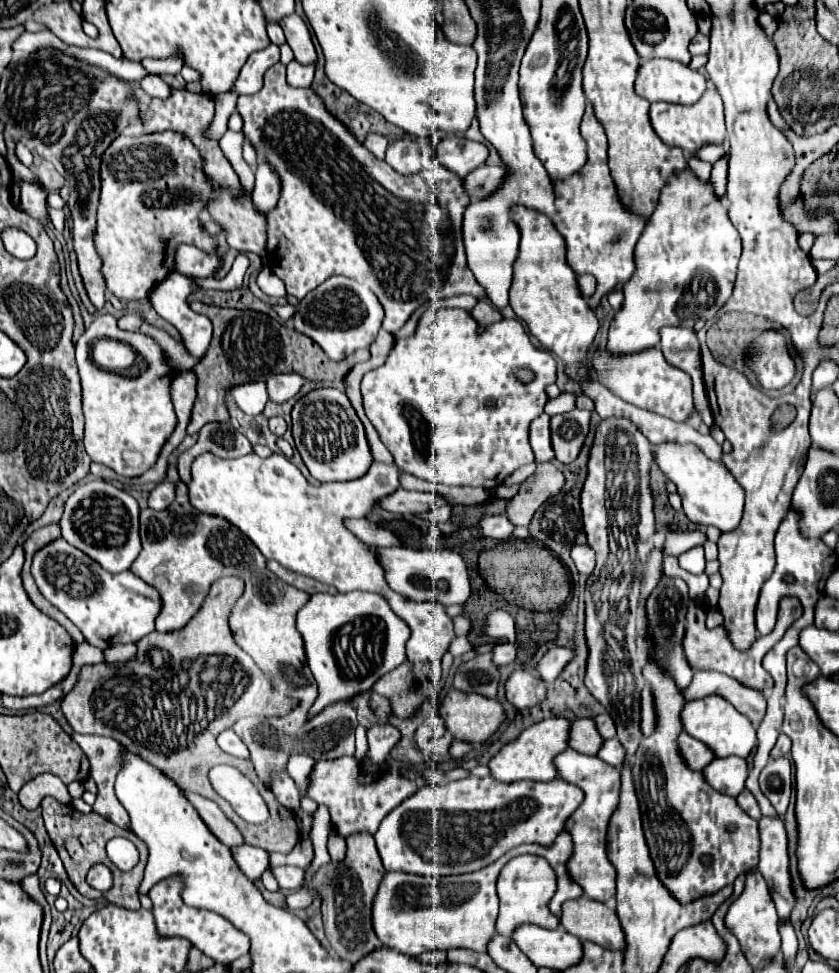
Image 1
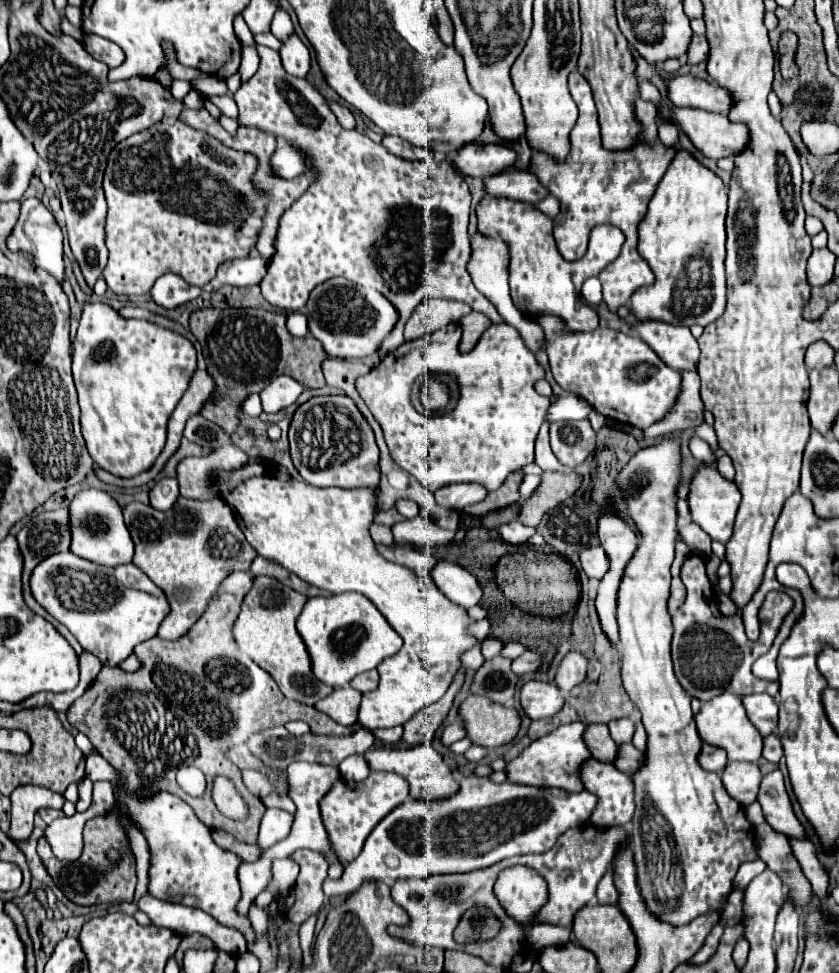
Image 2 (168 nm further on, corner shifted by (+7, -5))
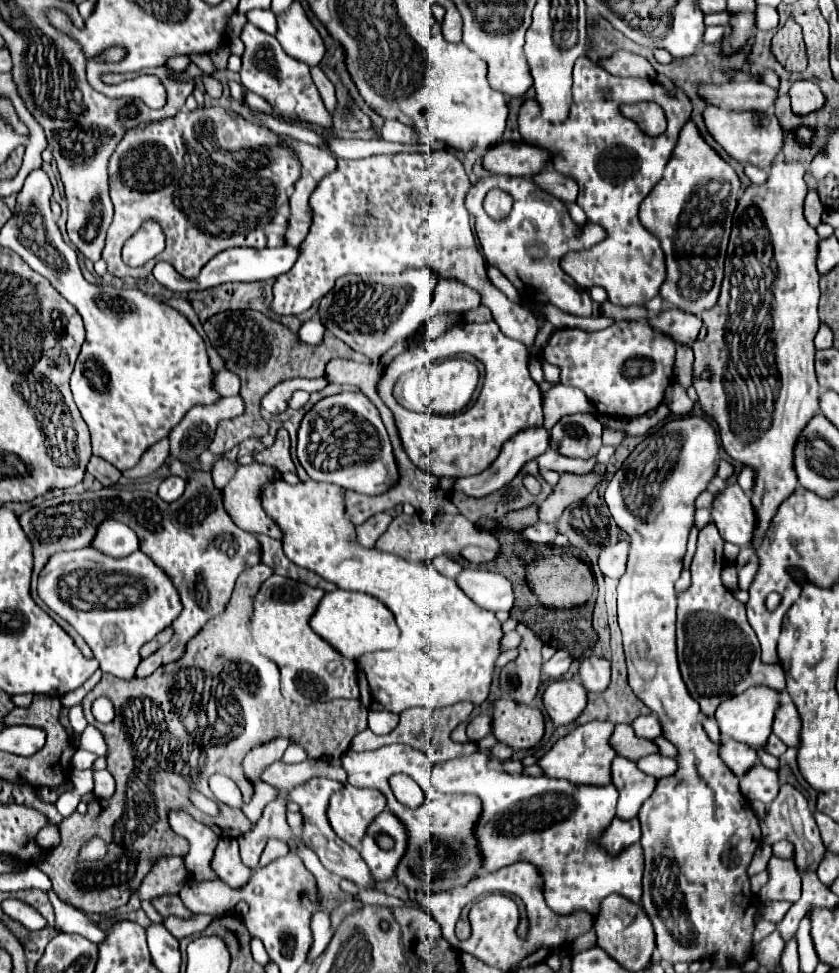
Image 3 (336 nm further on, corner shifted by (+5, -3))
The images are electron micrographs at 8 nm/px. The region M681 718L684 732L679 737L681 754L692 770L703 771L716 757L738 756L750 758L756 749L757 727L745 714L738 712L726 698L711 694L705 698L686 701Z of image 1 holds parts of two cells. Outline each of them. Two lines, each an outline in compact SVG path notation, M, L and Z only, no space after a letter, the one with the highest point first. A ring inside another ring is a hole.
M717 694L686 701L681 718L684 731L697 740L705 742L716 757L723 758L733 755L750 758L753 749L757 747L757 727L754 726L754 723L750 722L745 714L738 712L738 709L734 708L726 698L721 698Z
M686 731L681 734L678 742L681 745L681 754L692 770L703 771L716 758L712 749L705 742L690 736Z

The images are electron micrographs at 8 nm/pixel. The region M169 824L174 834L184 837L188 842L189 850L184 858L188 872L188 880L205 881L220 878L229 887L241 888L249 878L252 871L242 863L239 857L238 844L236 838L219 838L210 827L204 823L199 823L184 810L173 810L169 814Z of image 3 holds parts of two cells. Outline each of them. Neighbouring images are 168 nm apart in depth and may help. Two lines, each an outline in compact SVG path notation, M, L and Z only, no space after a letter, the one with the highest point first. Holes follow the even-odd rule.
M173 810L169 824L174 834L184 837L189 850L184 858L188 880L205 881L218 879L213 873L211 860L219 842L219 836L204 823L199 823L184 810Z
M236 838L219 839L211 867L220 881L224 881L229 887L243 887L252 874L252 871L242 863L239 855Z

